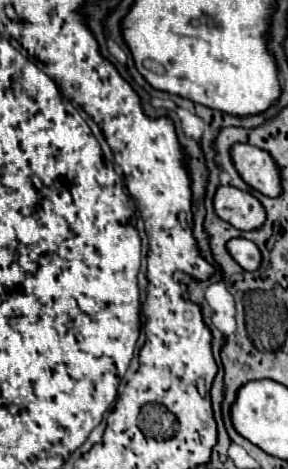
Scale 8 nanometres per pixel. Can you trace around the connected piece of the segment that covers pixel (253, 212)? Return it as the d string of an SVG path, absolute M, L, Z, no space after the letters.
M219 186L213 206L221 220L239 230L255 230L265 222L265 210L259 200L235 186Z

